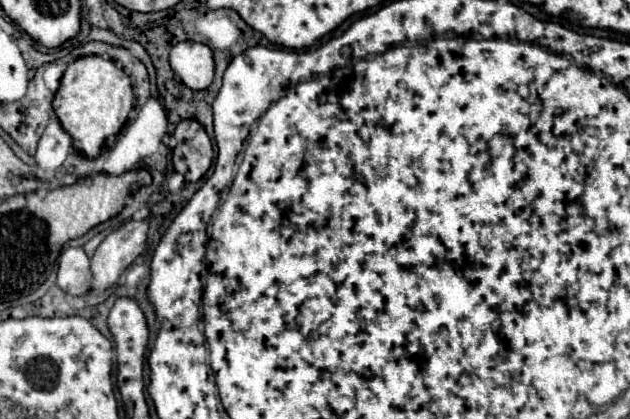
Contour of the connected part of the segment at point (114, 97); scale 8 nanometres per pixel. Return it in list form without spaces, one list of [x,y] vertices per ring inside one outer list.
[[[89,55],[75,59],[61,77],[61,87],[55,93],[53,109],[63,129],[73,137],[73,145],[87,157],[97,157],[103,143],[115,137],[125,125],[129,111],[133,109],[135,95],[131,77],[113,61],[101,55]]]

